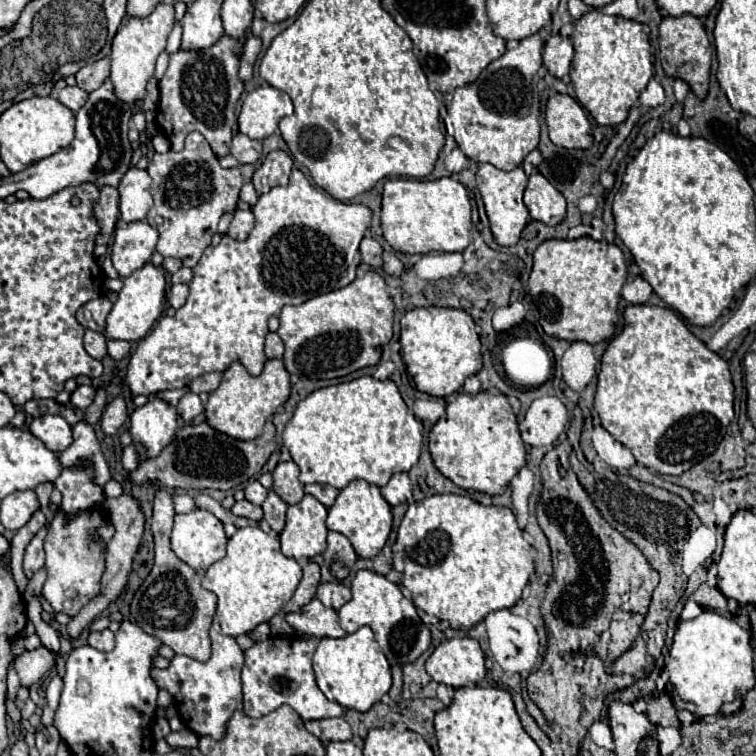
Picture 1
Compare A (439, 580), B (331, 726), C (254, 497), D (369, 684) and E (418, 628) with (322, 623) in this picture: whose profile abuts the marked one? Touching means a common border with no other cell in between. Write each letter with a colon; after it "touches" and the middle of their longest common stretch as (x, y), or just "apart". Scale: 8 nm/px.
A: apart
B: apart
C: apart
D: touches (333, 637)
E: touches (340, 624)

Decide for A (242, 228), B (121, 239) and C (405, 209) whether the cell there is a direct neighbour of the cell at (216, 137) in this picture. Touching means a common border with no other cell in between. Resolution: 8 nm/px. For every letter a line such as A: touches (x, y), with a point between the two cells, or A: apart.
A: apart
B: apart
C: apart

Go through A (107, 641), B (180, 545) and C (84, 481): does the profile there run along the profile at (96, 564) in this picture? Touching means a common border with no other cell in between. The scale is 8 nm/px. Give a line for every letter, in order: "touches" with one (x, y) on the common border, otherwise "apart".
A: apart
B: apart
C: touches (80, 512)

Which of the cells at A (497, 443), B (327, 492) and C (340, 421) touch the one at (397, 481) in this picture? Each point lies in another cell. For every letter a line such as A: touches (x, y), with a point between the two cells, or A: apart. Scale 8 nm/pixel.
A: apart
B: apart
C: touches (395, 473)

